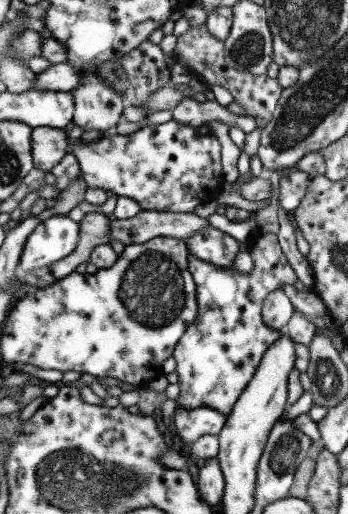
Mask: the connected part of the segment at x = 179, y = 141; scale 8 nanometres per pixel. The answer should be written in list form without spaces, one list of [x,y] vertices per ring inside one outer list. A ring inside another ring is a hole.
[[[170,119],[162,124],[147,125],[128,135],[99,137],[92,142],[82,144],[75,139],[73,154],[82,174],[85,186],[110,190],[117,197],[127,197],[139,204],[141,211],[162,213],[189,213],[197,204],[207,204],[216,200],[224,176],[220,165],[220,143],[210,129],[209,134],[201,136],[194,126],[185,125]]]

